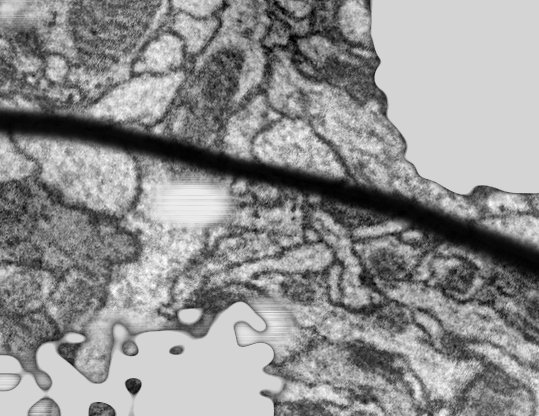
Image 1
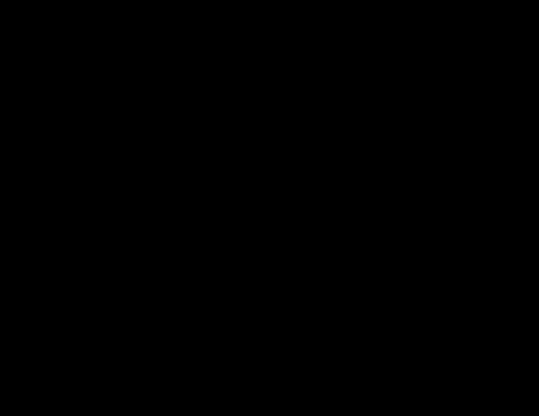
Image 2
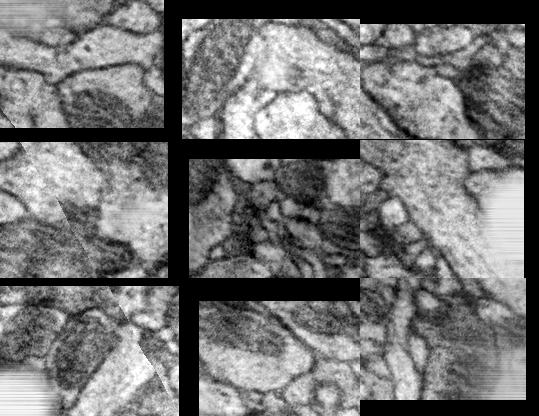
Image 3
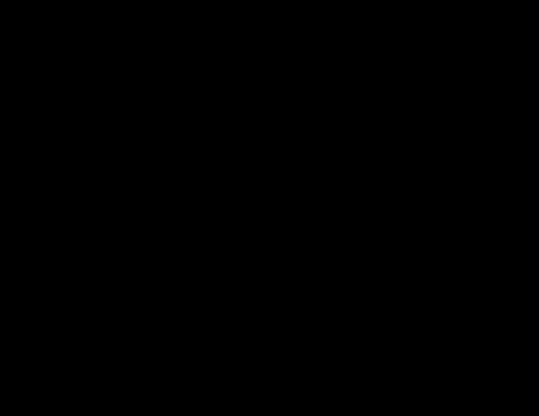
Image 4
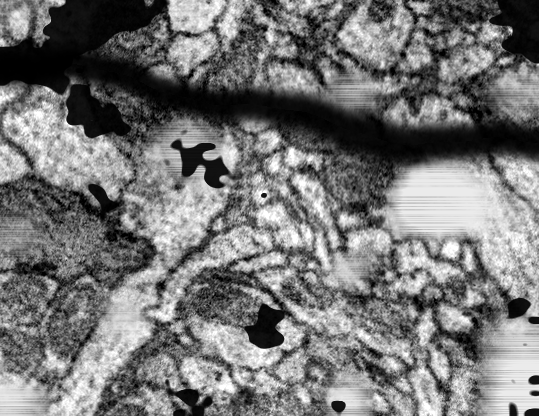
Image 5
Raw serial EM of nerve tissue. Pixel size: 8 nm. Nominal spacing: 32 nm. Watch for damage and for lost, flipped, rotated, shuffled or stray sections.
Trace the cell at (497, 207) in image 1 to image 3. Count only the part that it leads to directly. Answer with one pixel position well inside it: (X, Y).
(481, 158)

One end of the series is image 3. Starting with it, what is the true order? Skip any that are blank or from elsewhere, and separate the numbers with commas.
3, 5, 1

